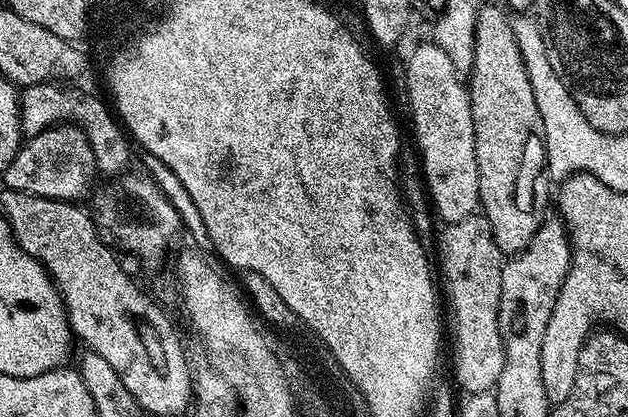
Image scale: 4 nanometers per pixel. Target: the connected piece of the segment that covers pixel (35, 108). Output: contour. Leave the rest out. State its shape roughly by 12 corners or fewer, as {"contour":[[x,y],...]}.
{"contour":[[49,81],[19,92],[31,137],[78,121],[97,168],[119,176],[129,140],[98,96]]}

